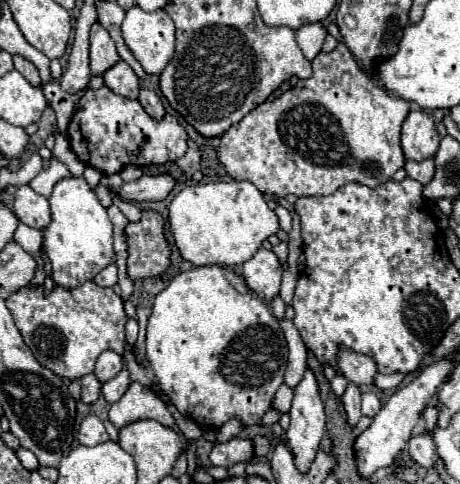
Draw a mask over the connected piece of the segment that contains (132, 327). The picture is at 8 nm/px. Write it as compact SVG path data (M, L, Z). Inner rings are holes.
M128 320L126 322L126 342L132 348L132 352L138 354L138 350L136 350L136 336L138 336L138 322L136 320Z

